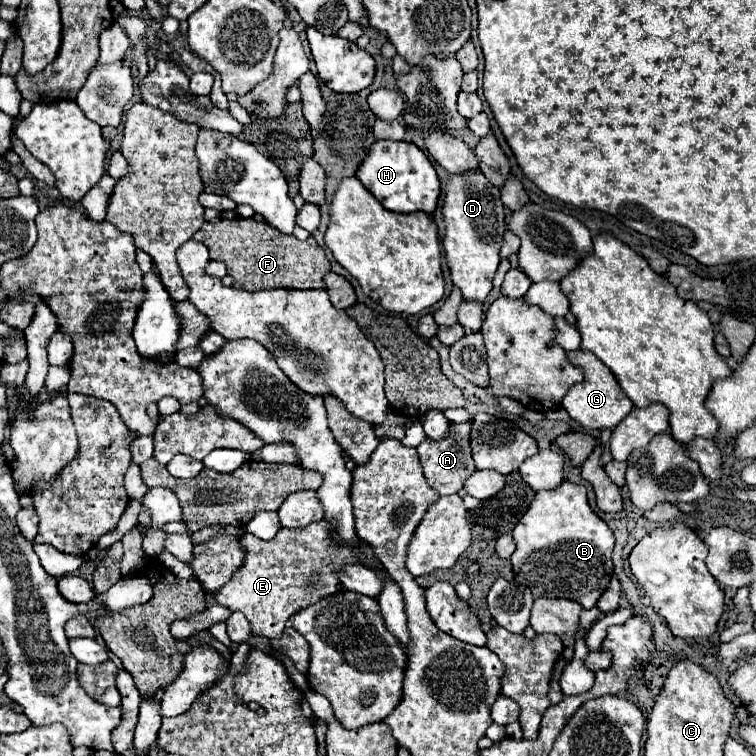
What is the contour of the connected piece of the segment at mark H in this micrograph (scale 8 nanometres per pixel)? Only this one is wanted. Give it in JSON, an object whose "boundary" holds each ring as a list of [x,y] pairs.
{"boundary":[[[377,140],[367,152],[363,166],[355,174],[361,184],[387,208],[393,212],[415,212],[423,210],[431,214],[439,200],[439,178],[429,162],[429,158],[411,142]]]}

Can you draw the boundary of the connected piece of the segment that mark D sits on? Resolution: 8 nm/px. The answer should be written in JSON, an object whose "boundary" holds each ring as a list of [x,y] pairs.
{"boundary":[[[475,170],[475,174],[451,174],[445,182],[443,220],[447,226],[443,248],[451,270],[451,280],[461,290],[465,300],[483,302],[491,290],[491,280],[501,262],[499,248],[507,230],[505,206],[499,198],[499,188],[493,186],[481,170]]]}

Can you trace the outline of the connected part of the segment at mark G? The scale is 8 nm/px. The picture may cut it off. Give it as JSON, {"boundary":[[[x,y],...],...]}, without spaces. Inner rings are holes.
{"boundary":[[[583,350],[567,352],[567,360],[571,364],[575,364],[579,370],[583,370],[583,382],[573,384],[563,398],[563,408],[569,412],[571,420],[581,424],[585,430],[615,428],[631,412],[633,402],[623,394],[615,376],[611,374],[611,370],[599,358],[595,358],[591,352],[583,352]]]}

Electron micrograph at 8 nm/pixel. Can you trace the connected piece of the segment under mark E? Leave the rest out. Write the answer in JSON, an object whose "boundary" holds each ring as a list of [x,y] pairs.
{"boundary":[[[315,522],[303,530],[281,528],[273,540],[261,540],[253,534],[243,534],[241,546],[245,552],[243,566],[217,592],[217,602],[229,610],[239,610],[251,622],[259,636],[279,638],[287,620],[303,606],[315,604],[319,598],[335,594],[339,580],[335,572],[343,564],[353,564],[357,556],[335,534],[331,522]]]}

